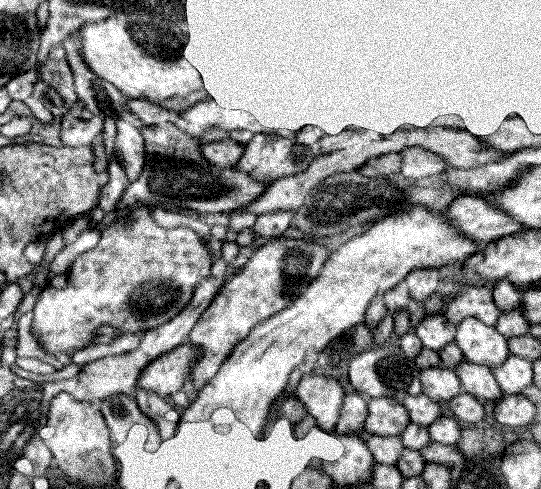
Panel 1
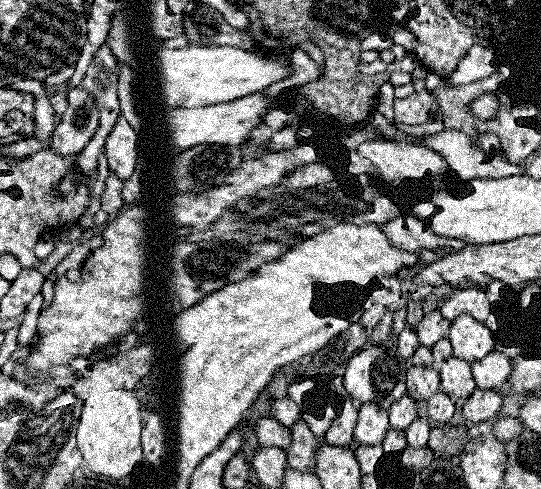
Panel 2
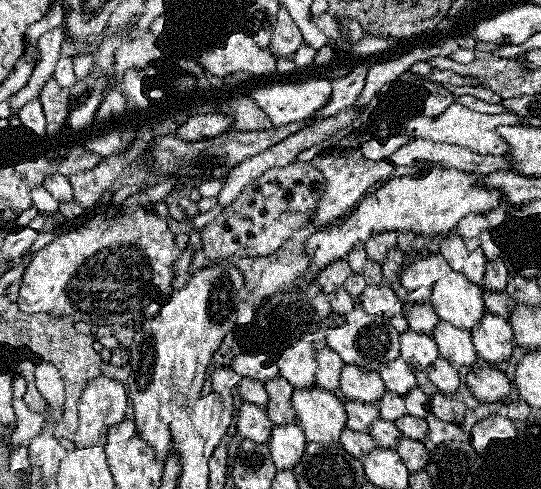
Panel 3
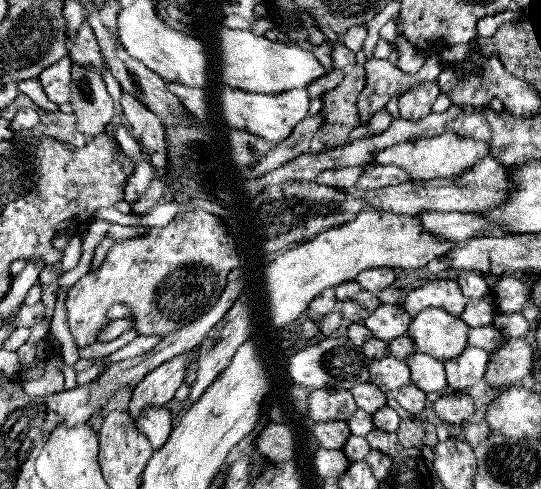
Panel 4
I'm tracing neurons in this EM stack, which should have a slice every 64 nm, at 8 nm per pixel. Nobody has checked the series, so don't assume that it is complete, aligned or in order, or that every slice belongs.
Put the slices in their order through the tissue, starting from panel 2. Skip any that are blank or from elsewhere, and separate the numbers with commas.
2, 1, 4, 3

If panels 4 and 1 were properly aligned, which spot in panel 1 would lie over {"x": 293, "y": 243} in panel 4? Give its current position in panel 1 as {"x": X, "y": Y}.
{"x": 350, "y": 234}

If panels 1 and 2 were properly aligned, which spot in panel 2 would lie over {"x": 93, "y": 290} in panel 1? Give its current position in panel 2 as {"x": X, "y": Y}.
{"x": 111, "y": 282}

